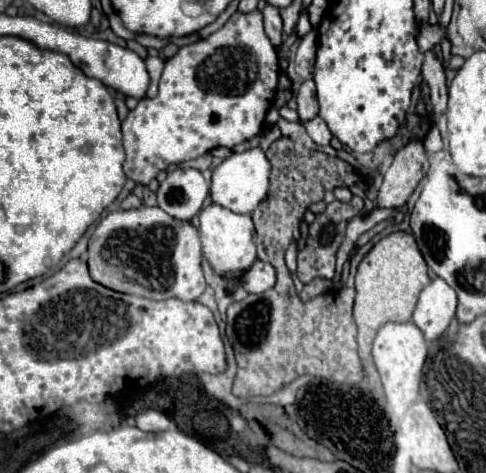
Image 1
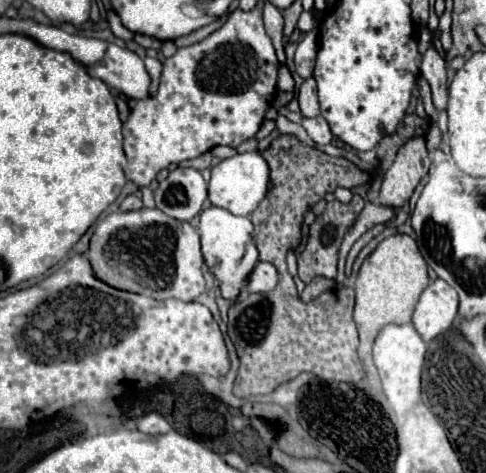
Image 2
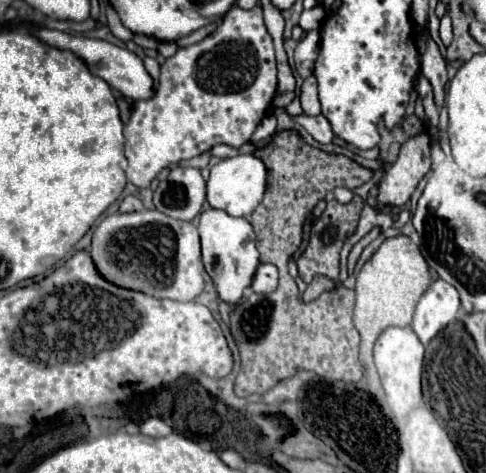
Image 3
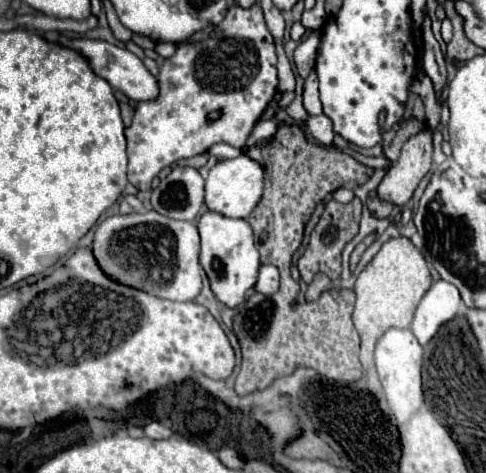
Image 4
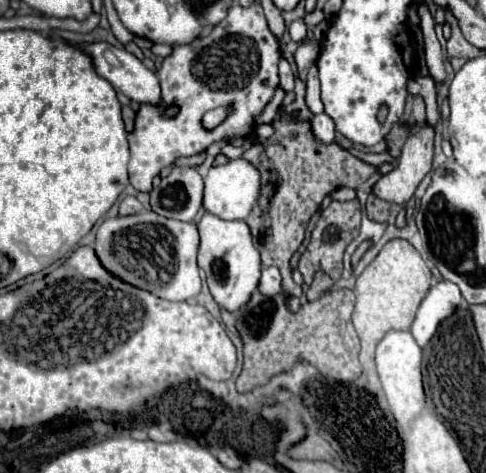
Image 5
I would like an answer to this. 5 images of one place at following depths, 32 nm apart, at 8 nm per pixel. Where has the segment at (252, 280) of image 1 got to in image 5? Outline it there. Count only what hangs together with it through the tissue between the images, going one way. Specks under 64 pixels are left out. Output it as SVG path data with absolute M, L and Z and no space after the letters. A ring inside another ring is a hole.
M276 266L270 268L262 268L262 278L260 278L260 286L258 290L266 296L276 296L276 294L284 294L282 292L282 276L280 270Z

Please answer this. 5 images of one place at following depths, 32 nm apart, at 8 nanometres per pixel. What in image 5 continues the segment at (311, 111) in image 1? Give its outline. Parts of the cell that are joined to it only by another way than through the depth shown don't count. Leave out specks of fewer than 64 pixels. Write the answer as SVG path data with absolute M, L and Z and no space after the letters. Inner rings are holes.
M316 62L308 70L308 80L306 80L306 104L314 114L324 112L324 104L320 98L320 80L318 80L318 66Z

